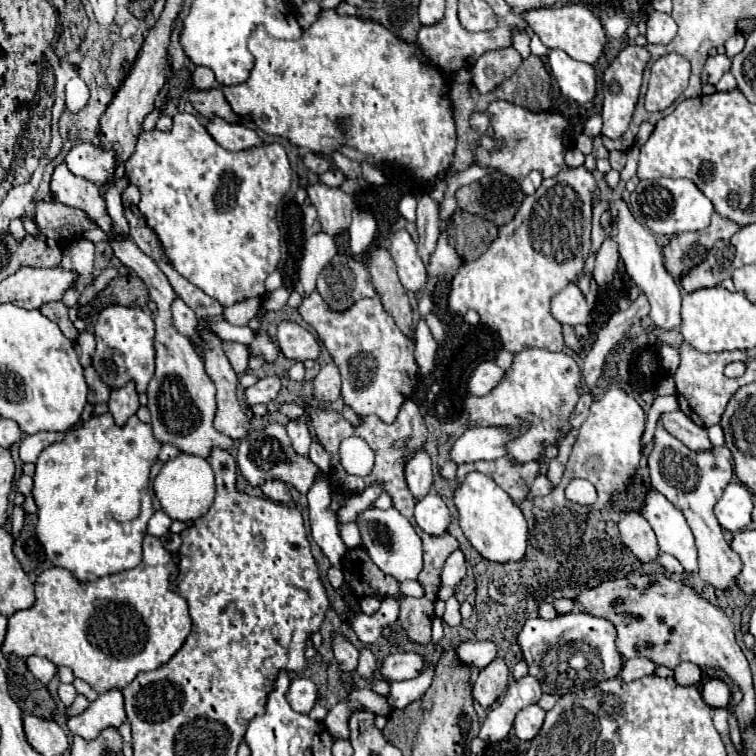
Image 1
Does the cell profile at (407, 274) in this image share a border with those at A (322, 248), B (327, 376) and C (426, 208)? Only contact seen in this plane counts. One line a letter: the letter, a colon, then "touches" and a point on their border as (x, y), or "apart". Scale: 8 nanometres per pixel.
A: apart
B: apart
C: touches (419, 255)

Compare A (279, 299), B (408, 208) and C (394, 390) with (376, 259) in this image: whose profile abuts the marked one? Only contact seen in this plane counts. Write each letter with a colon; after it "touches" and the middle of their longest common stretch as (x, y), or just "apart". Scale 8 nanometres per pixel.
A: apart
B: apart
C: touches (393, 319)

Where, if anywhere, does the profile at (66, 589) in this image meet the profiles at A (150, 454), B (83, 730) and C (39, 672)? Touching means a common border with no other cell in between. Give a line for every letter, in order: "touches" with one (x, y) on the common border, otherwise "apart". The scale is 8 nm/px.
A: touches (101, 576)
B: touches (109, 690)
C: touches (44, 657)

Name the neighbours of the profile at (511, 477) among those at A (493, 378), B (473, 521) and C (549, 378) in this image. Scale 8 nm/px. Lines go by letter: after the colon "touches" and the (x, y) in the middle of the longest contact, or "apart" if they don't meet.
A: apart
B: touches (493, 480)
C: touches (518, 460)

